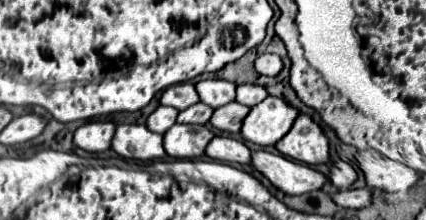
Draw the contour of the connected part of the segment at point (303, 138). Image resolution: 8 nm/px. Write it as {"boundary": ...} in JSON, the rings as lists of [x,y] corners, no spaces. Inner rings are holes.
{"boundary":[[[299,115],[285,137],[275,143],[275,149],[305,165],[321,165],[329,161],[329,143],[321,127],[307,115]]]}

